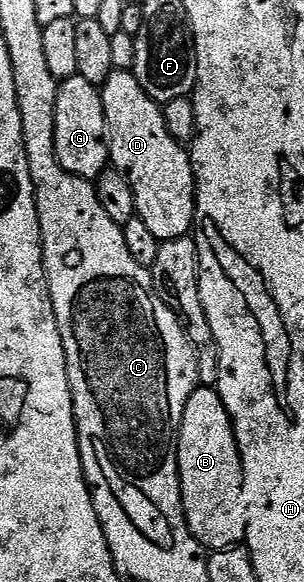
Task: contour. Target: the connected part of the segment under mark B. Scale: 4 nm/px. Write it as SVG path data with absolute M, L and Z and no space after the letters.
M198 385L196 390L191 392L187 404L183 408L181 425L177 427L177 436L175 439L177 448L177 474L181 477L181 506L185 510L185 519L189 525L189 531L200 540L202 546L210 551L228 550L231 546L244 543L245 541L245 503L241 501L241 454L237 451L237 437L233 434L233 420L229 417L227 408L223 404L221 397L217 395L216 389L212 385Z

